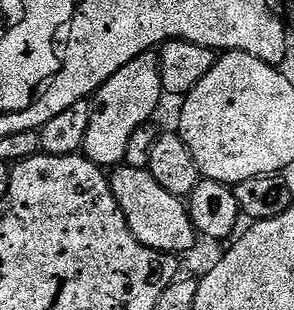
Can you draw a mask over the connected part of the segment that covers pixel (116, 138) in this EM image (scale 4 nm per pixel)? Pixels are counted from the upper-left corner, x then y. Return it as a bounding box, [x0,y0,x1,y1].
[83,51,163,167]

